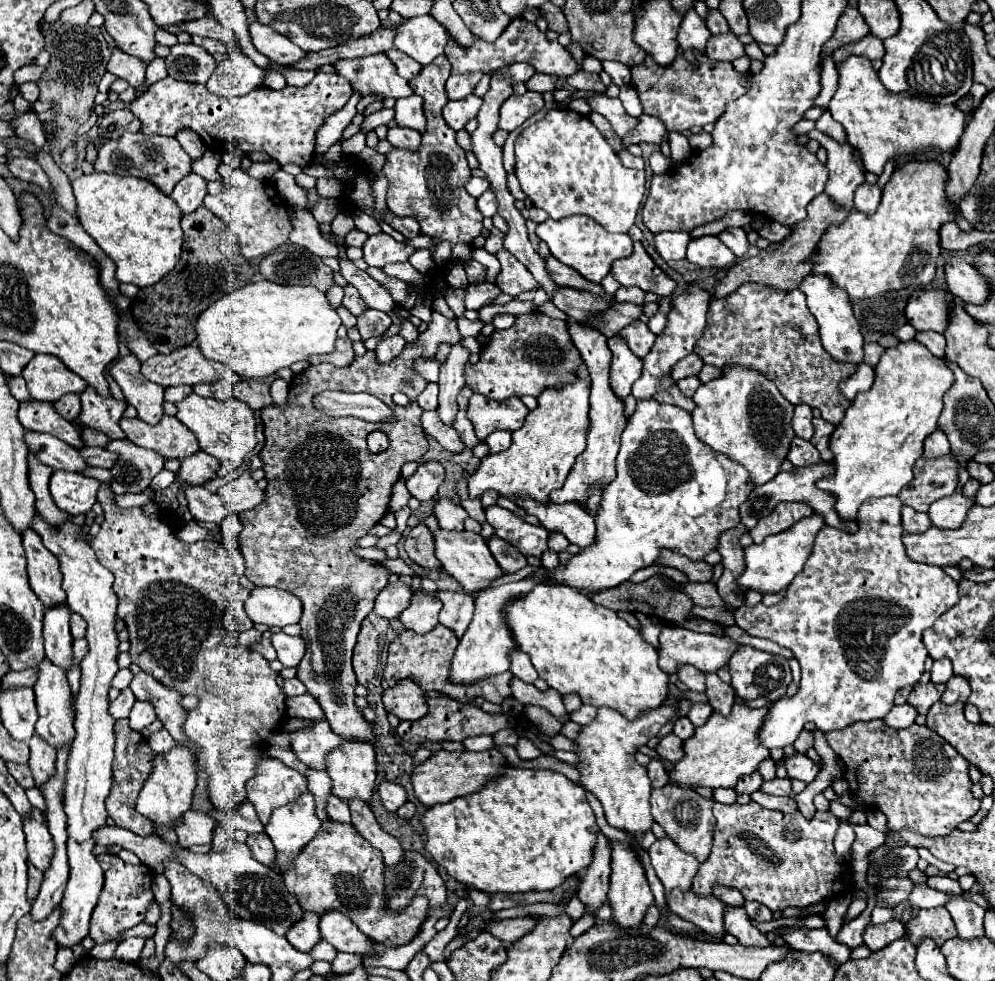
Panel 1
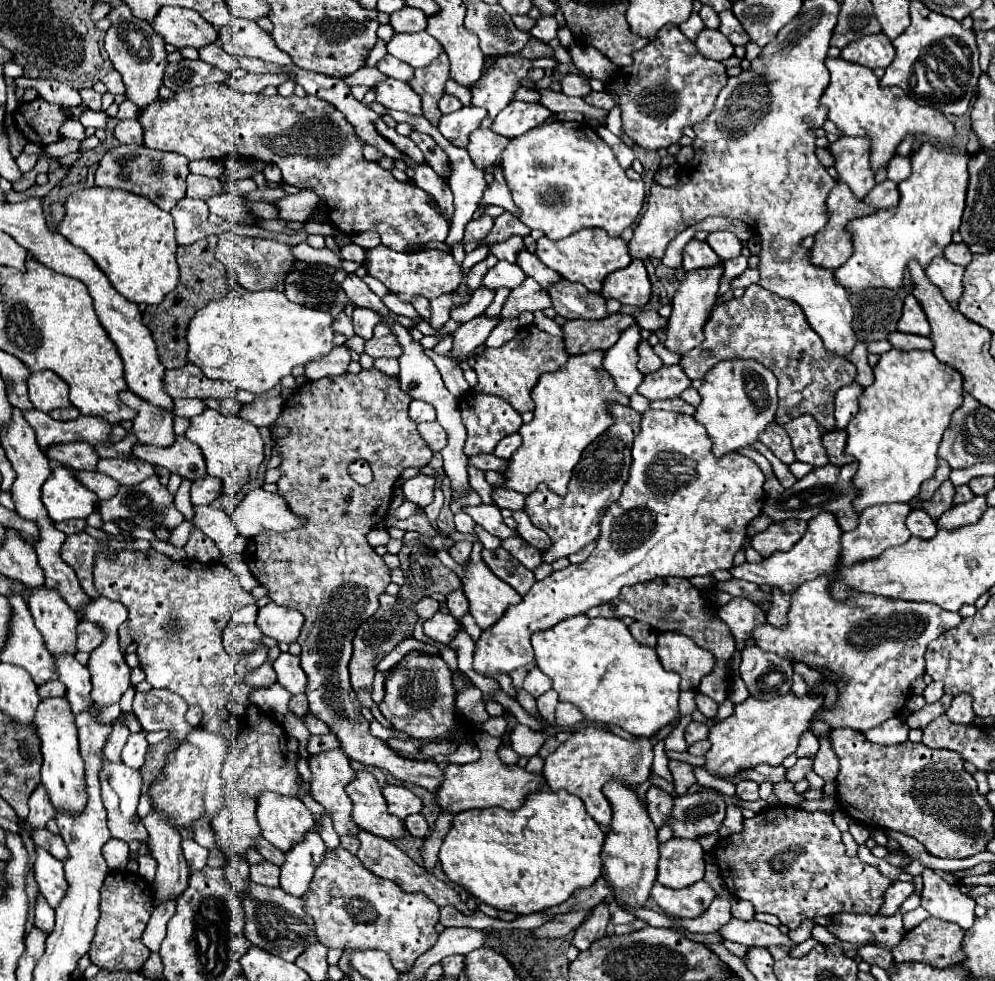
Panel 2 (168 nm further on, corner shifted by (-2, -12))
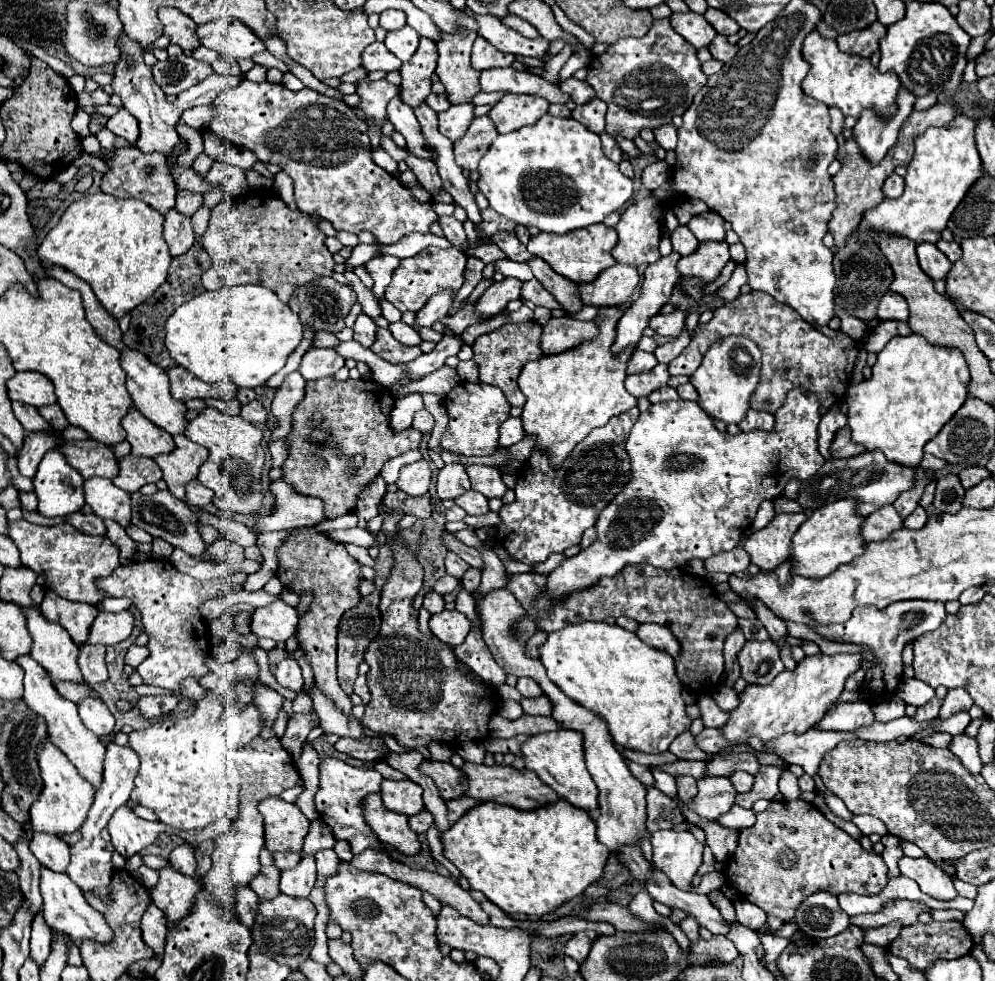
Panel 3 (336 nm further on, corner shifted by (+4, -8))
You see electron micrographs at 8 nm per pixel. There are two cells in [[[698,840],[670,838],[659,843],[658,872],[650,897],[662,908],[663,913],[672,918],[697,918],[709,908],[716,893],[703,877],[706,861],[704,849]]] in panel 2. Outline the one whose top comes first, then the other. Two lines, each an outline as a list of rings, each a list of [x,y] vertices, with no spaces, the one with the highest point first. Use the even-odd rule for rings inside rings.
[[[670,838],[659,843],[656,880],[670,889],[685,889],[704,880],[706,861],[698,840]]]
[[[655,879],[650,897],[672,918],[697,918],[709,908],[716,893],[705,880],[685,889],[670,889]]]

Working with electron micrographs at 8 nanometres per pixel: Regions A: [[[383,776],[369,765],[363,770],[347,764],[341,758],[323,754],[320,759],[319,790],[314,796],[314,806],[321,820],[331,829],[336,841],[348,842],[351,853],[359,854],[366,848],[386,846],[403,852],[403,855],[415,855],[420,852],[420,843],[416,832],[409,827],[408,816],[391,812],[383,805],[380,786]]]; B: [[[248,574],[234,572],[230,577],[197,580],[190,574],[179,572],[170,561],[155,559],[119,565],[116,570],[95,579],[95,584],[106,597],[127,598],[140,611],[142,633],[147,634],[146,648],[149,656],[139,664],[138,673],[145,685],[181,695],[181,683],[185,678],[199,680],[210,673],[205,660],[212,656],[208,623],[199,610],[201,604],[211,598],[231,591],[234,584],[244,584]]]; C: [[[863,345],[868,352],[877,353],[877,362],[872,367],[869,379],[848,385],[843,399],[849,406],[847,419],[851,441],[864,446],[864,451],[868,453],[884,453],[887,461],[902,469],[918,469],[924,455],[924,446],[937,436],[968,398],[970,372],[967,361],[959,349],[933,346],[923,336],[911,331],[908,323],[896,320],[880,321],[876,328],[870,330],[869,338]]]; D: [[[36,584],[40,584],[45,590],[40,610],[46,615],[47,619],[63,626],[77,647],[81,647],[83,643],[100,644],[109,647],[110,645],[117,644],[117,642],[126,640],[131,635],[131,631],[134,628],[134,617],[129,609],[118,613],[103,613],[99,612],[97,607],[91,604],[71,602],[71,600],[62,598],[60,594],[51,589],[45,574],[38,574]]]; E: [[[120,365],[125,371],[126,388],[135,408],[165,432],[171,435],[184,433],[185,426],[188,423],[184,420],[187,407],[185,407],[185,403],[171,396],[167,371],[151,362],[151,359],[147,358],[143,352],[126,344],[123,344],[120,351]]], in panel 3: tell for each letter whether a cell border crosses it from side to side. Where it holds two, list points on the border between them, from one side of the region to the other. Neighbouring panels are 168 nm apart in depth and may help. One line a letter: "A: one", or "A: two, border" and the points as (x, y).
A: two, border (379, 793), (370, 792), (361, 801), (359, 807), (364, 821), (383, 845)
B: one
C: two, border (914, 333), (895, 335), (878, 353)
D: two, border (100, 612), (90, 624), (88, 634), (84, 639), (85, 642)
E: one

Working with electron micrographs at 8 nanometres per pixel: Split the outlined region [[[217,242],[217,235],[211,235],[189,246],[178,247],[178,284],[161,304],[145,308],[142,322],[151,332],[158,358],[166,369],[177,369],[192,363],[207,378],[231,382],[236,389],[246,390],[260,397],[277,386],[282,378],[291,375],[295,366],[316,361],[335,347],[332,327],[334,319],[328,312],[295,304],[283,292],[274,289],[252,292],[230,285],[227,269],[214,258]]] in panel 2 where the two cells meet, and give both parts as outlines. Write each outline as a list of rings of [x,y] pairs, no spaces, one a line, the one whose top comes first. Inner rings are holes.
[[[217,235],[207,236],[189,246],[178,247],[176,261],[180,271],[180,278],[176,288],[170,292],[161,304],[148,305],[142,313],[143,325],[151,332],[155,342],[157,355],[166,369],[177,369],[187,365],[187,326],[197,310],[201,310],[213,300],[221,299],[230,292],[239,295],[248,290],[237,289],[230,285],[227,269],[222,262],[214,258],[217,246]]]
[[[274,289],[247,291],[243,295],[233,291],[197,310],[188,323],[185,336],[188,363],[198,366],[202,374],[211,380],[231,382],[236,389],[246,390],[260,397],[277,386],[282,378],[291,375],[295,366],[316,361],[335,347],[333,322],[334,319],[328,312],[295,304],[288,300],[283,292]]]

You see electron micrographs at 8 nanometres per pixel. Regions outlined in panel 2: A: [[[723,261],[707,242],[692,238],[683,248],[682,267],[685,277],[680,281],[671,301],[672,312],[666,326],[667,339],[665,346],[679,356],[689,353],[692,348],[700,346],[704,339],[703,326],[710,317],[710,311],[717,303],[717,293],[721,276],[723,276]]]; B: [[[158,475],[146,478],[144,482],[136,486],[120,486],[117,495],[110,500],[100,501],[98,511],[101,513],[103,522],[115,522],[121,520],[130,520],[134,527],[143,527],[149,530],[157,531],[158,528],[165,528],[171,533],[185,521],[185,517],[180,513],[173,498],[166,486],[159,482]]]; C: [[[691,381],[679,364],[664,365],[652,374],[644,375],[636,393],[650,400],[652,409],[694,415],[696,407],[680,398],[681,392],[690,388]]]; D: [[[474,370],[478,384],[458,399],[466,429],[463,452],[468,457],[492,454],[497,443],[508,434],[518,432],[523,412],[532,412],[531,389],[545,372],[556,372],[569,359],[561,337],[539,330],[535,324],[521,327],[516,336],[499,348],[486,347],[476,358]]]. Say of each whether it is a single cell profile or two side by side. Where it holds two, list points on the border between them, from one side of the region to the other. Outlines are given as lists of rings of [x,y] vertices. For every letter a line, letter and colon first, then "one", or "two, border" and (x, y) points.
A: two, border (722, 261), (717, 265), (707, 268), (688, 269), (686, 271)
B: one
C: two, border (679, 397), (675, 396), (650, 401)
D: two, border (473, 390), (493, 393), (498, 397), (502, 397), (521, 414)

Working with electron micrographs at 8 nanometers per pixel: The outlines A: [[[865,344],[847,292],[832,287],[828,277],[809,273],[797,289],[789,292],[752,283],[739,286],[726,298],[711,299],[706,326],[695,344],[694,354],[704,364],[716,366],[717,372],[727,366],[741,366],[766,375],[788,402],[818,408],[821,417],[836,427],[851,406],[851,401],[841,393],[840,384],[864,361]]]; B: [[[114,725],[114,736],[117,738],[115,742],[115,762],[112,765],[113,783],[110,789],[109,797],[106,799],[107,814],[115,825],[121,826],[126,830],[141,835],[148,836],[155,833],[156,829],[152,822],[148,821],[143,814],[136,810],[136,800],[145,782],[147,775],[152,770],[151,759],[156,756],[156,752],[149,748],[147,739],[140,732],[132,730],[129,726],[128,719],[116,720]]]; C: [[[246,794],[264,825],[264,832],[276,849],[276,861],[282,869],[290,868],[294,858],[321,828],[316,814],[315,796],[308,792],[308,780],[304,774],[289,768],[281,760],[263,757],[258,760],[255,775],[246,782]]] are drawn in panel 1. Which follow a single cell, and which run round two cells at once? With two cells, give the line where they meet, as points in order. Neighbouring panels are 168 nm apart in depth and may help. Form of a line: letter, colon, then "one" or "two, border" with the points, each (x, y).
A: two, border (799, 287), (808, 311), (816, 321), (824, 350), (837, 361), (856, 365)
B: one
C: two, border (307, 792), (305, 791), (287, 804), (277, 807), (270, 814), (268, 822), (264, 825)

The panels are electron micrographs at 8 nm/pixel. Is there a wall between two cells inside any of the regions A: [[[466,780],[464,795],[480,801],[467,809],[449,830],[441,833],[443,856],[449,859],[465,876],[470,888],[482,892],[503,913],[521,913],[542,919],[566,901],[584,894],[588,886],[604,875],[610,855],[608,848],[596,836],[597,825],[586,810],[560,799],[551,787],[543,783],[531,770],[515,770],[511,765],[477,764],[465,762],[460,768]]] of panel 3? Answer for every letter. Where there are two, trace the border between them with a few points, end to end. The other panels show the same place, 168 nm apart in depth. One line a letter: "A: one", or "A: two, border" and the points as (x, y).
A: two, border (559, 799), (530, 809), (517, 808), (494, 801), (480, 803)

